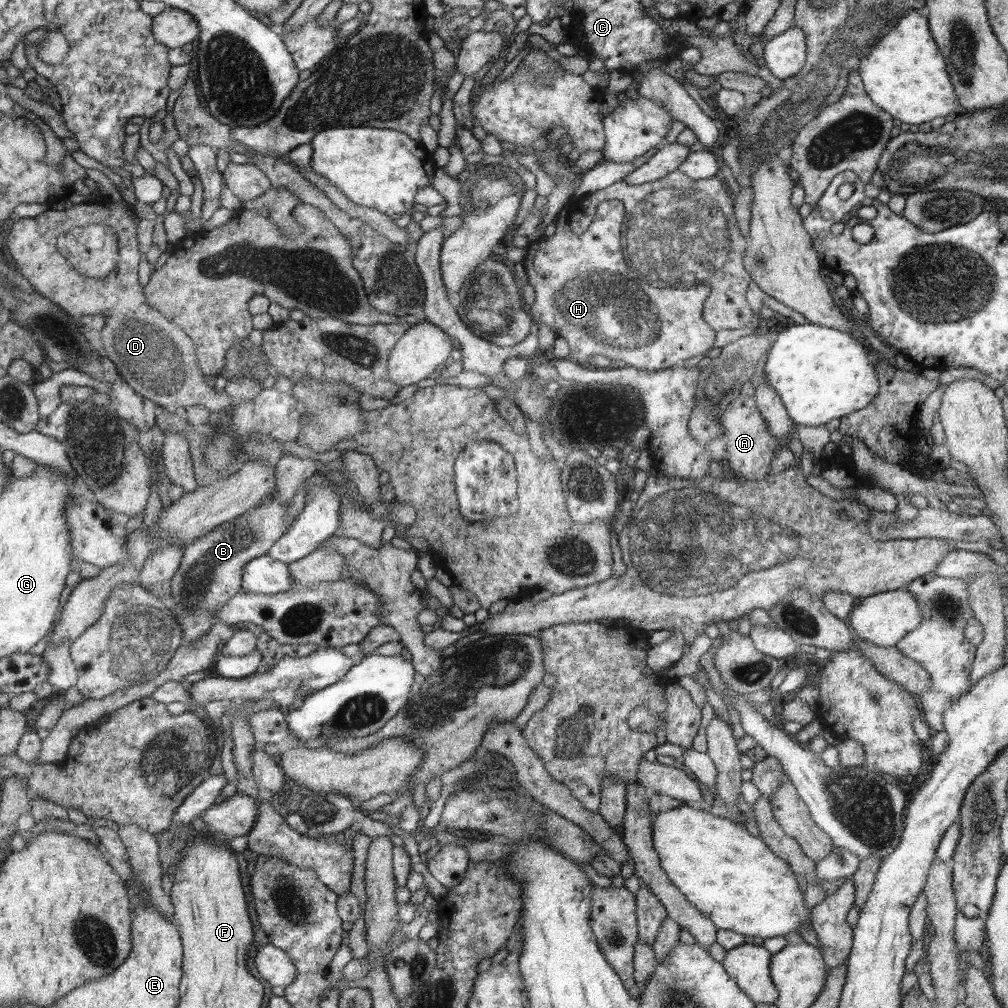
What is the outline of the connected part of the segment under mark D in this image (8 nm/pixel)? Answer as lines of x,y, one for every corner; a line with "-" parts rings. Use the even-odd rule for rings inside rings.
108,196
102,198
106,202
52,205
34,218
17,220
8,242
17,268
39,294
64,309
68,315
102,314
106,317
102,346
108,358
125,376
125,381
145,400
152,400
171,413
178,406
199,406
209,410
213,417
231,420
236,401
226,392
218,392
208,386
196,360
195,342
174,321
147,304
142,284
138,282
140,252
136,224
132,222
128,210
121,203
112,204
-
88,224
109,226
121,245
119,263
104,279
84,276
56,249
56,238
60,234

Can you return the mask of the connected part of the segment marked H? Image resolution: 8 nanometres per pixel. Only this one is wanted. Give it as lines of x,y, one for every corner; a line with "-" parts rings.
606,200
599,204
597,213
592,220
591,226
587,228
586,232
582,234
576,234
570,227
569,221
567,220
567,210
562,208
559,212
558,222
556,223
556,231
552,237
540,237
537,241
532,241
526,247
527,256
524,257
522,264
523,270
526,272
529,283
534,292
536,293
536,300
534,304
527,307
528,314
530,314
534,325
542,323
550,327
556,334
556,337
561,337
566,340
570,348
569,359
582,365
582,366
593,366
593,356
599,355
608,359
624,360
629,366
636,366
636,368
646,371
662,371
674,366
682,366
685,360
692,357
697,357
705,354
707,351
714,348
714,342
716,341
716,331
712,329
712,326
704,320
702,317
702,311
704,303
707,298
711,295
710,285
699,285
698,287
678,289
675,286
670,288
658,288
652,287
647,283
644,276
634,268
631,267
629,262
626,260
625,251
622,243
622,232
624,218
626,216
625,206
618,200

